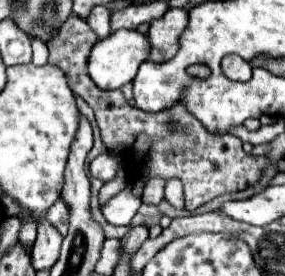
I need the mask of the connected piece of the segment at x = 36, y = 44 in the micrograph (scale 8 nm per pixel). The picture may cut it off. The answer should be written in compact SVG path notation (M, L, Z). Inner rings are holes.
M35 38L35 40L33 40L33 64L35 64L35 66L47 64L47 56L49 56L47 44L41 42L39 38Z

